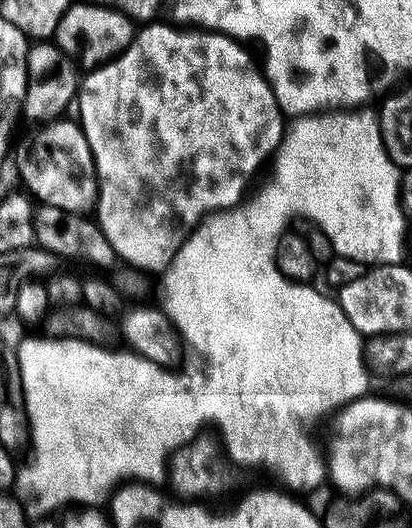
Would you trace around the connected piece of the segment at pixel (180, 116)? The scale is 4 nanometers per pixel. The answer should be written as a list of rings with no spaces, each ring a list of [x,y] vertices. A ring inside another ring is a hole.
[[[155,20],[143,25],[135,33],[124,53],[106,62],[102,66],[95,66],[90,74],[81,79],[78,97],[76,99],[77,121],[80,123],[84,136],[88,140],[88,148],[92,148],[94,171],[98,177],[98,201],[96,203],[96,221],[104,232],[108,244],[112,244],[115,255],[122,258],[129,267],[139,272],[150,270],[165,271],[176,252],[184,244],[191,230],[215,210],[229,210],[231,206],[241,203],[247,193],[246,185],[254,178],[258,169],[265,167],[274,157],[278,145],[282,142],[284,133],[284,115],[276,96],[272,92],[270,82],[260,69],[259,63],[250,59],[250,54],[243,43],[230,38],[227,34],[219,34],[213,30],[201,28],[179,28],[166,20]]]

